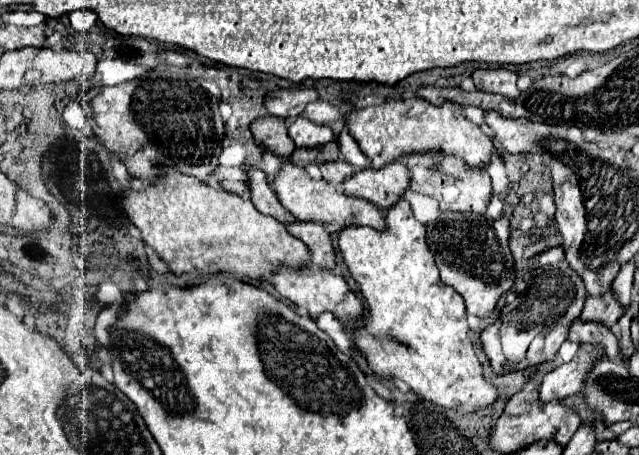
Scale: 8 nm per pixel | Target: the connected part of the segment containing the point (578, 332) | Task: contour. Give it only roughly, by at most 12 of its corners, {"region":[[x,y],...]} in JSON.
{"region":[[605,324],[569,326],[567,340],[605,346],[607,358],[619,356],[619,340]]}

